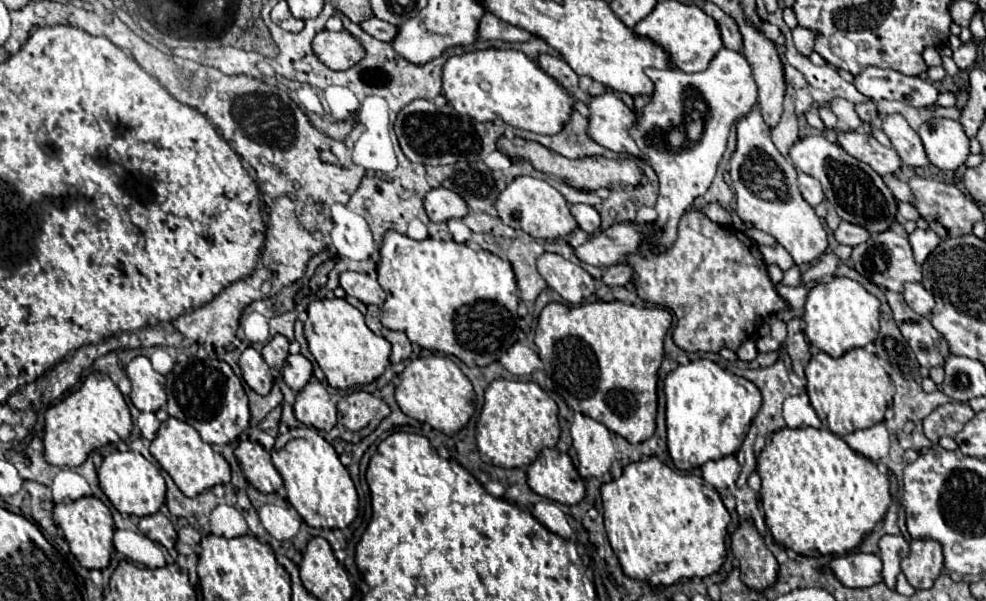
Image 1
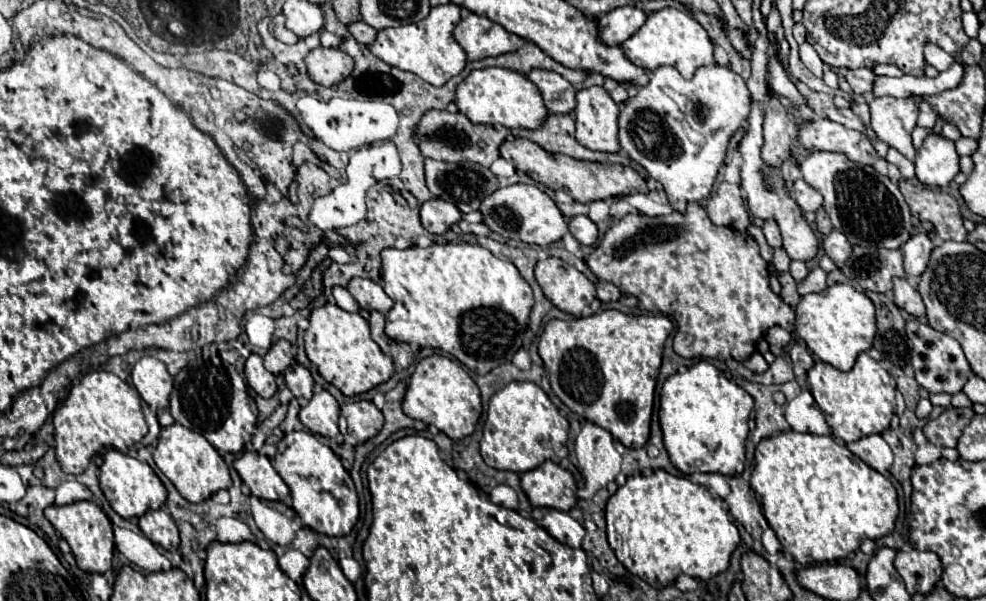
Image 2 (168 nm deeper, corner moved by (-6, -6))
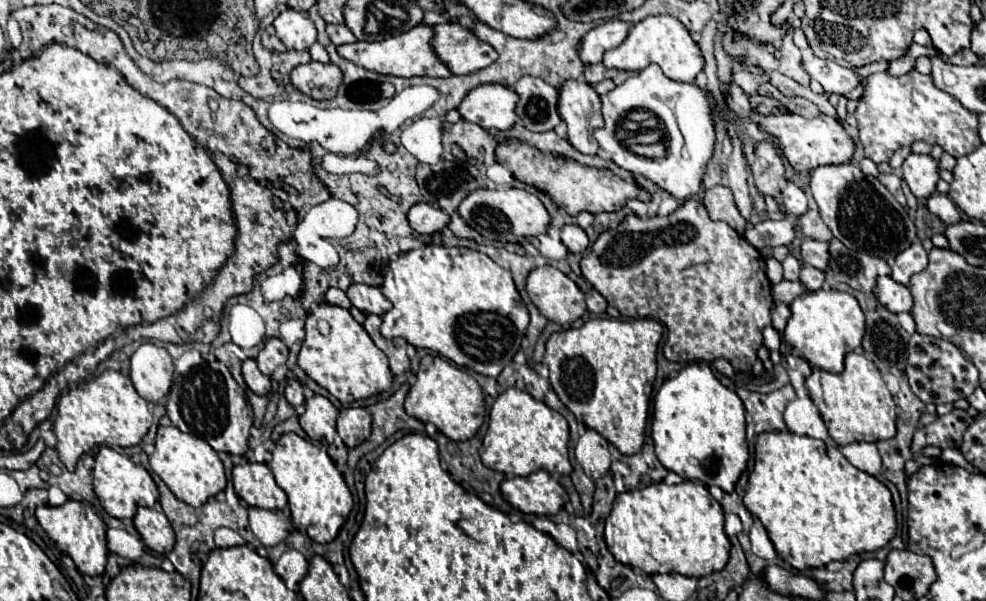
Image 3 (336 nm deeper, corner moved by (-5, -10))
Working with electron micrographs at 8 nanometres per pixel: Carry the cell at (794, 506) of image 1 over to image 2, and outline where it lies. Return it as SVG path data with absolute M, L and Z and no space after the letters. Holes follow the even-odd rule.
M787 431L763 439L755 451L755 471L751 477L751 487L761 499L763 513L779 543L801 565L845 559L849 553L857 551L865 539L879 539L891 533L899 513L897 491L893 483L881 473L873 471L865 461L857 459L845 443L823 435L803 435Z

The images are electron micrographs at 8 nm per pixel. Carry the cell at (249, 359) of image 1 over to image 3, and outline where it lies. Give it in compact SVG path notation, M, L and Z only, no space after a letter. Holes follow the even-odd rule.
M246 359L242 363L242 377L246 381L246 385L256 393L256 395L266 395L270 391L270 377L260 373L260 369L256 367L254 359Z

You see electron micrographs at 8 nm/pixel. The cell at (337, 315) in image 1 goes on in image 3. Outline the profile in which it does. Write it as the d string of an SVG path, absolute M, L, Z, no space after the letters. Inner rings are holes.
M320 303L310 309L306 317L306 337L298 353L298 367L306 371L306 375L324 387L330 395L334 395L342 405L384 393L392 385L392 373L386 355L374 345L364 327L354 321L348 309L330 303ZM320 319L330 325L328 335L318 331Z

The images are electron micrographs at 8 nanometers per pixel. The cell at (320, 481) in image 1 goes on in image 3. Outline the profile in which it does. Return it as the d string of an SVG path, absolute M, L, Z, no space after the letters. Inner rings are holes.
M284 433L274 447L270 469L276 477L278 487L288 495L294 527L308 533L308 537L316 543L330 543L350 515L354 501L344 477L328 457L328 453L314 447L310 441L302 439L296 433Z

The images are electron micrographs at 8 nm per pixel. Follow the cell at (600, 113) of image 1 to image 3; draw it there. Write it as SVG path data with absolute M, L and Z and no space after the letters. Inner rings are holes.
M568 79L558 89L558 115L568 127L568 143L586 155L596 155L592 131L600 127L600 97L582 79Z

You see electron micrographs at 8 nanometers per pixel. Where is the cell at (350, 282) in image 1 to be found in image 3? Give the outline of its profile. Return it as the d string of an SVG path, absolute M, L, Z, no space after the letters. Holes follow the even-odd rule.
M350 285L346 291L348 299L352 301L352 305L356 309L360 309L364 315L384 315L392 303L384 297L384 293L380 291L380 287L372 287L372 285Z

